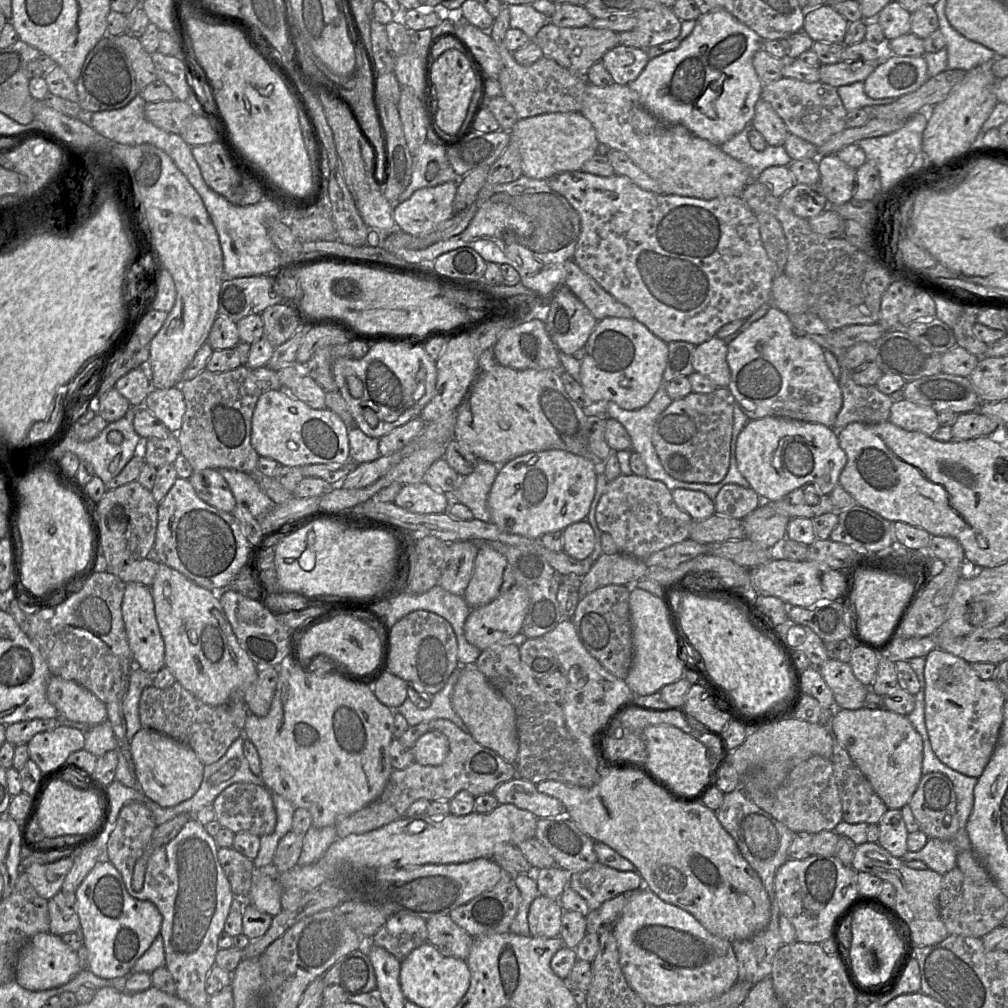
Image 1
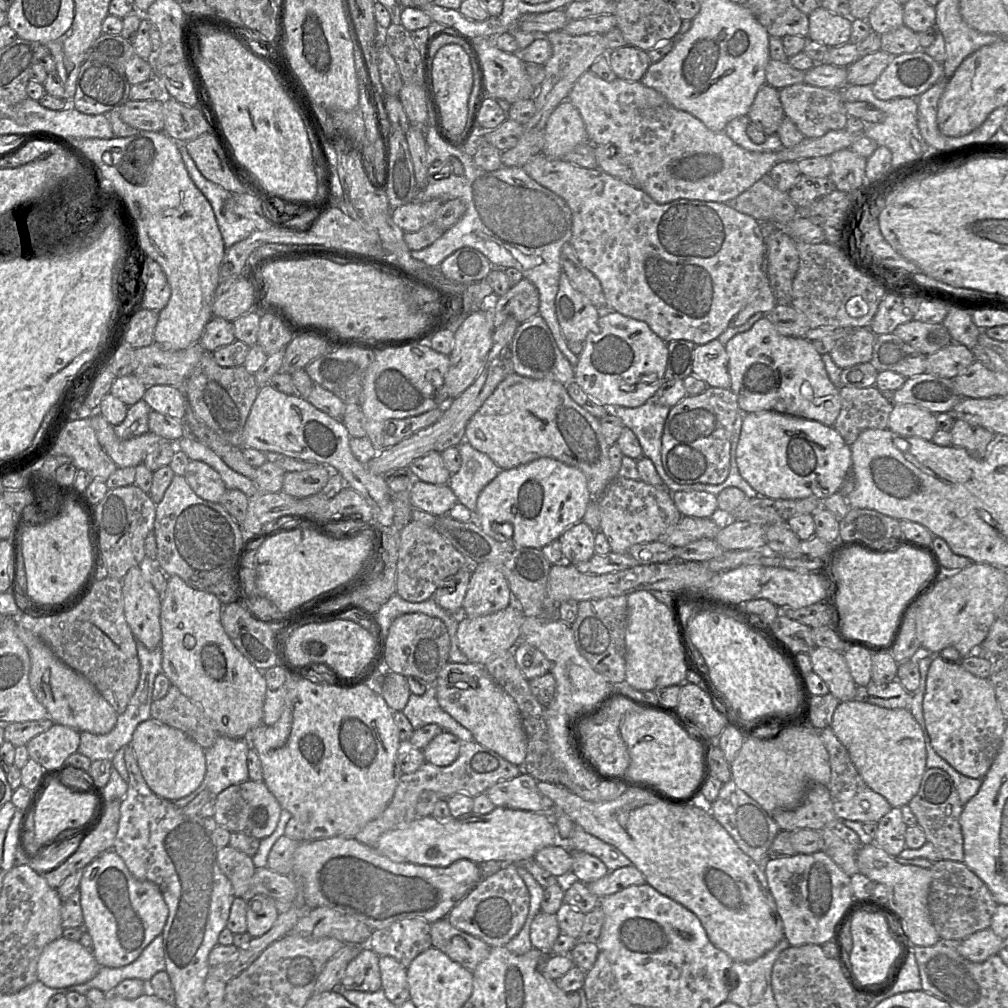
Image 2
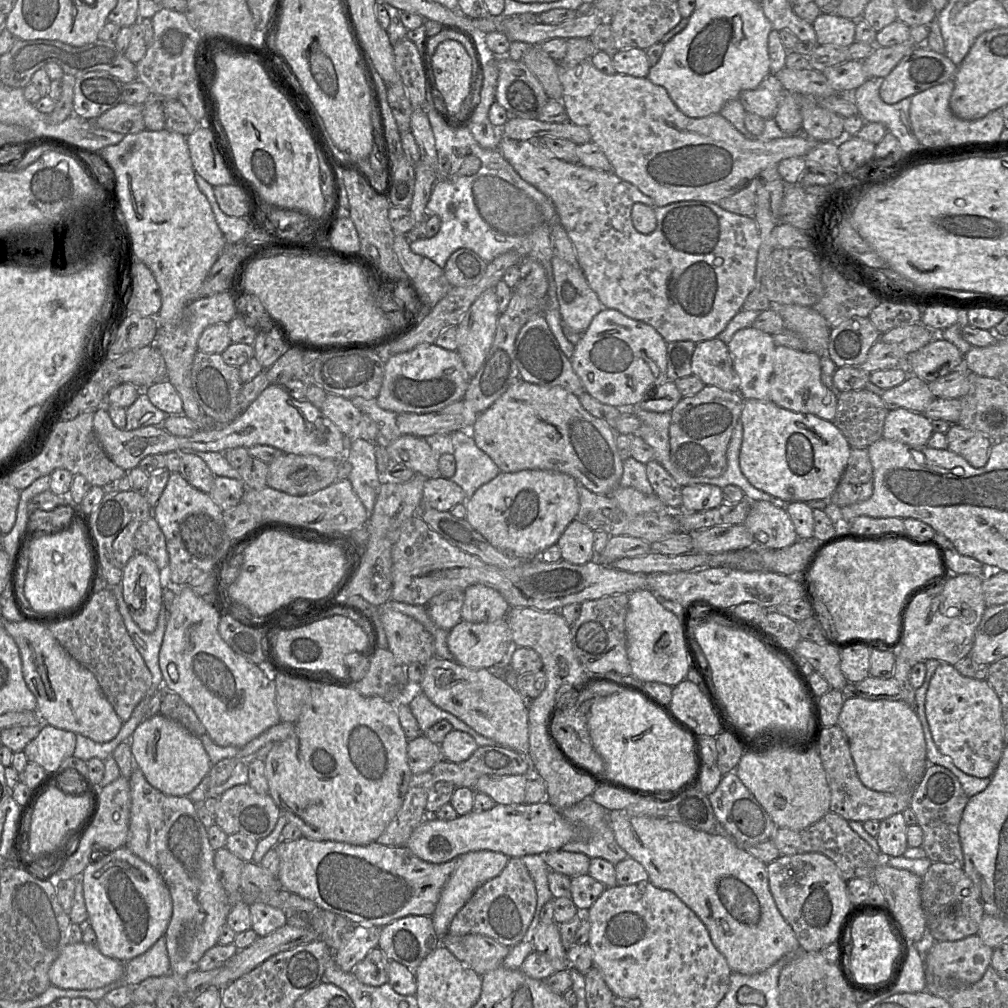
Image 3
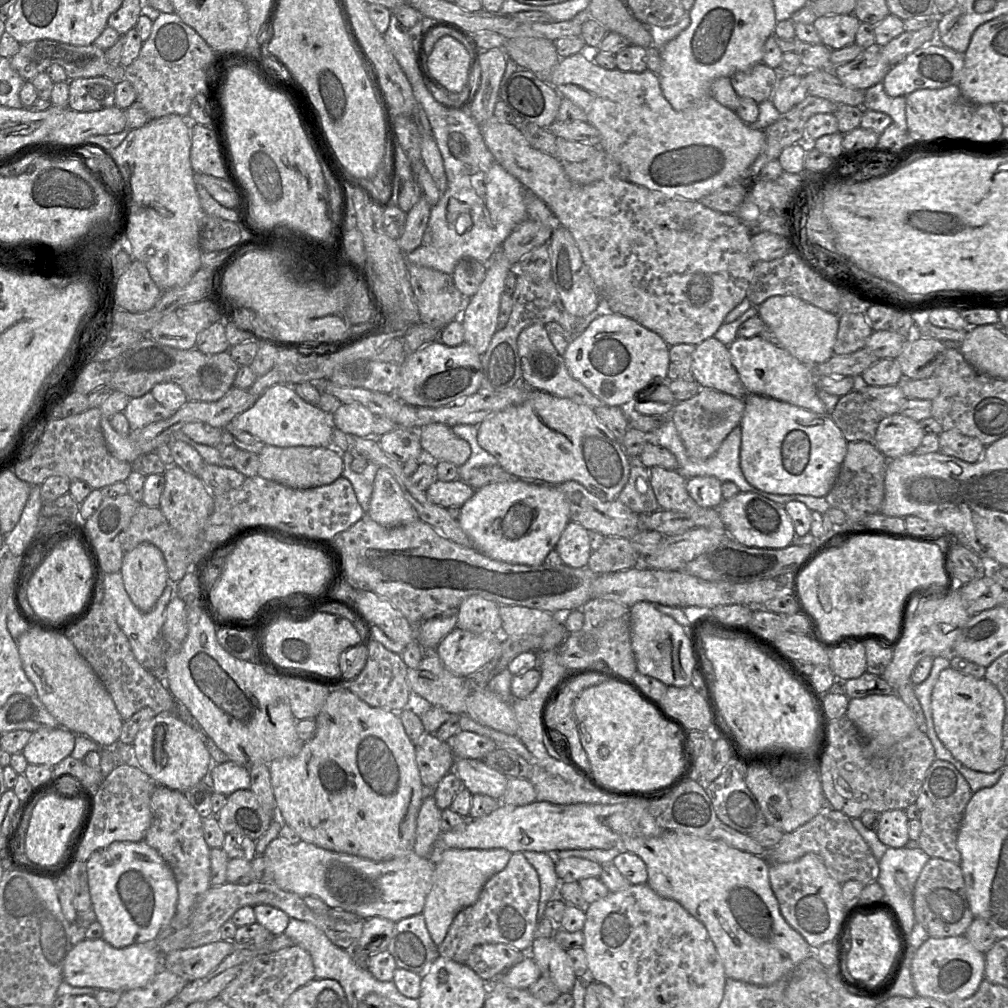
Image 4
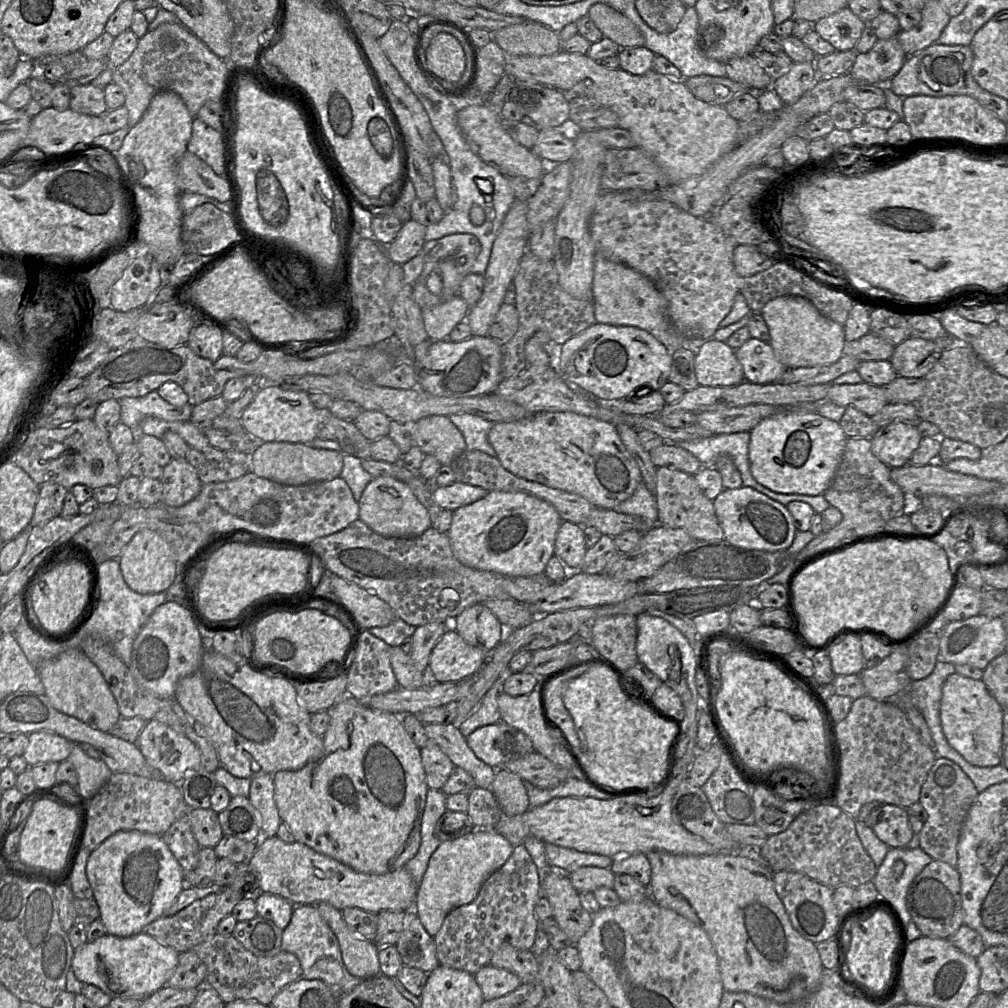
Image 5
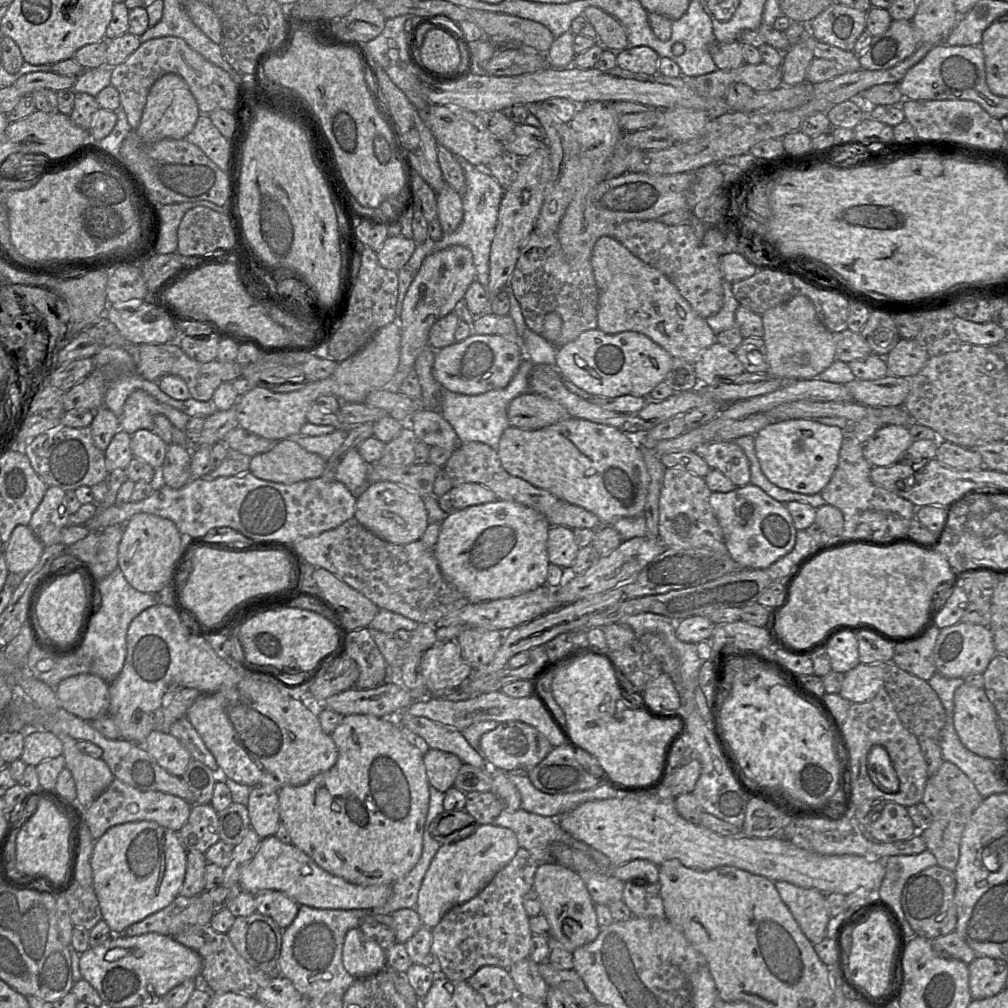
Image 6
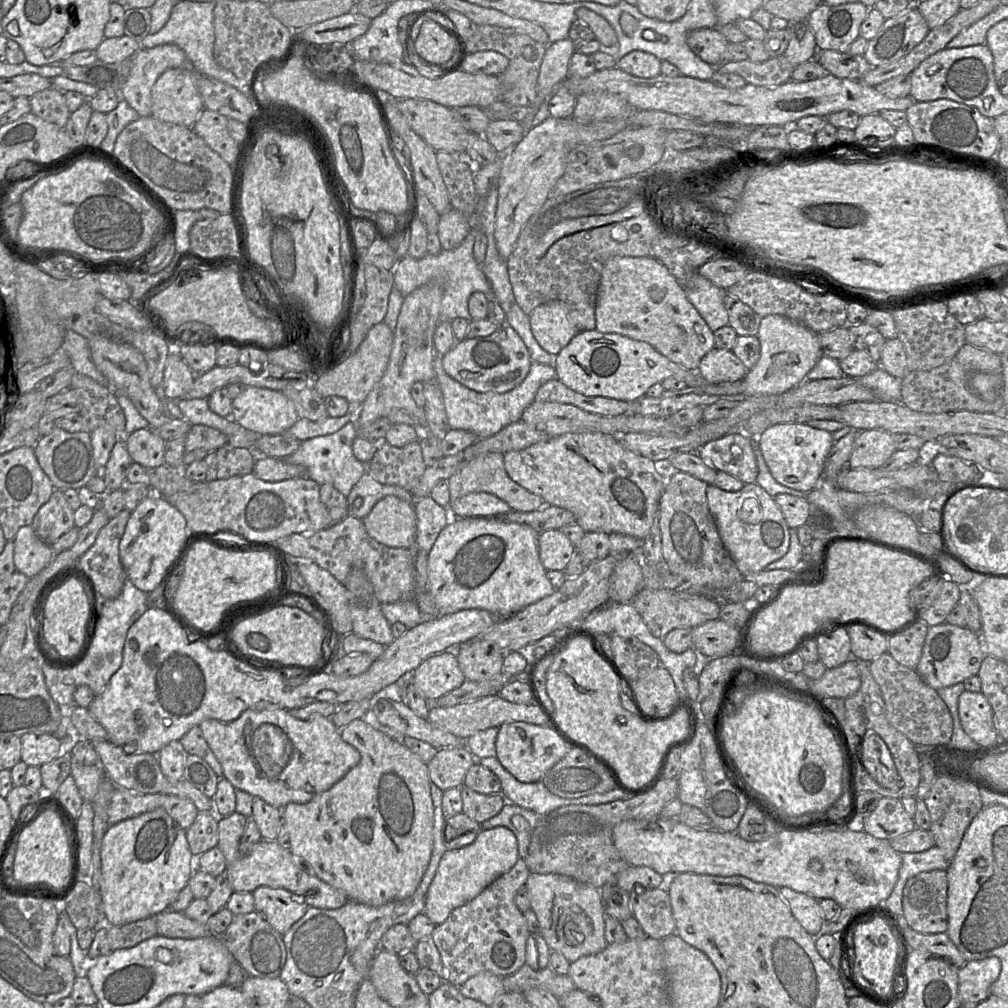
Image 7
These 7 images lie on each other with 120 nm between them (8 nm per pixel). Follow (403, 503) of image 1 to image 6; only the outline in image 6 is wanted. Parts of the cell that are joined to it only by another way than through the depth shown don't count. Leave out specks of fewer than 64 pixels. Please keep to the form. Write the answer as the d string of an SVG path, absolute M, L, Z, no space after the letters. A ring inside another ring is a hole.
M465 483L453 487L438 499L440 508L448 515L470 506L494 502L496 495L478 483Z

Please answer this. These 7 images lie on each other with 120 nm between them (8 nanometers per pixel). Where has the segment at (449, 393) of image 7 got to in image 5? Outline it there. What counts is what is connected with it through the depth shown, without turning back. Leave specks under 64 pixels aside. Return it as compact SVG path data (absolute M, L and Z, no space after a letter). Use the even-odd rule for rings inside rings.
M468 413L452 414L448 417L462 433L466 451L479 450L496 457L496 452L488 441L488 434L494 422Z

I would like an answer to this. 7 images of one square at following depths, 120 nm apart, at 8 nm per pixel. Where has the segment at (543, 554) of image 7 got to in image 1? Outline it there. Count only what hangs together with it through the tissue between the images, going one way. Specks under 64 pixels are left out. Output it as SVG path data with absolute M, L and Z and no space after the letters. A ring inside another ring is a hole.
M587 519L566 527L563 536L563 551L576 560L588 558L595 548L595 534Z

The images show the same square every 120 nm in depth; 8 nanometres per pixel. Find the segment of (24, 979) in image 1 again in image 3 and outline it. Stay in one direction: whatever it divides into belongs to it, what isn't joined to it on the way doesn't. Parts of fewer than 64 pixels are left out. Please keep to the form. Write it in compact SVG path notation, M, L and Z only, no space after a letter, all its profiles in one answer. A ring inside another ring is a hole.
M85 944L66 945L48 971L52 986L61 989L93 990L120 980L124 973L124 963L104 956L97 947Z

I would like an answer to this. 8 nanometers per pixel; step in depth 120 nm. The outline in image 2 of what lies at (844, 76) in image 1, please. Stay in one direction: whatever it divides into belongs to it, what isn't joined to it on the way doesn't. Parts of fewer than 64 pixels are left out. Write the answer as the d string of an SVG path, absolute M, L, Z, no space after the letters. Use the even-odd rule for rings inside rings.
M883 50L860 57L847 67L848 85L872 85L894 57Z

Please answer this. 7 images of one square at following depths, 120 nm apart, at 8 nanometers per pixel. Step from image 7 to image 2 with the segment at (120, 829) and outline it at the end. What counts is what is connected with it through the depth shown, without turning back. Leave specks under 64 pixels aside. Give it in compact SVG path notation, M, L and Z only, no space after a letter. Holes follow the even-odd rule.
M115 851L104 852L84 869L78 889L84 928L92 938L93 955L101 967L131 964L162 933L169 911L159 887L136 879Z

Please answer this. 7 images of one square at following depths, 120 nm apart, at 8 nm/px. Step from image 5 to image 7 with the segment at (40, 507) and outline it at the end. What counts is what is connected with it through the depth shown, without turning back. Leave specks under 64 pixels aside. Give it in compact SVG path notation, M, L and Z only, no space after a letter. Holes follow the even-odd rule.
M55 489L50 499L34 516L31 526L44 543L53 545L63 534L75 526L74 512L63 492Z

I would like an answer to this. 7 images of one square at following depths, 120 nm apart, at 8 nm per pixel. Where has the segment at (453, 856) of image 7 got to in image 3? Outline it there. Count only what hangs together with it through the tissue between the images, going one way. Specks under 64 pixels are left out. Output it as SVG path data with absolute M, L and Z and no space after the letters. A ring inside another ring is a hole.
M481 850L468 852L454 859L457 860L456 867L445 884L436 909L431 916L435 933L440 940L448 934L453 918L472 897L475 890L498 876L506 867L510 858L500 852Z

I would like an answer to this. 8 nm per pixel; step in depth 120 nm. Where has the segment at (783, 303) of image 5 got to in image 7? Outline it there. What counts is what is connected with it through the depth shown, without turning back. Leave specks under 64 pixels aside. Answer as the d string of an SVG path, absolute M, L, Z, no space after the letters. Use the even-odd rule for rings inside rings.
M782 315L763 317L756 335L760 342L760 358L739 381L740 397L780 395L805 381L808 372L822 356L818 334Z

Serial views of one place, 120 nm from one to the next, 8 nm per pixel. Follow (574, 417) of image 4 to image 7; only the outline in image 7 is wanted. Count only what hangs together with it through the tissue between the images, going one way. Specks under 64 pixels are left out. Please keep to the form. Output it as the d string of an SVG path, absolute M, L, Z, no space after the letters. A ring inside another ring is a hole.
M601 432L562 434L523 450L507 452L504 466L514 482L541 497L545 506L557 506L573 513L576 524L585 532L620 533L640 540L650 531L667 480L664 466L625 448L616 436Z

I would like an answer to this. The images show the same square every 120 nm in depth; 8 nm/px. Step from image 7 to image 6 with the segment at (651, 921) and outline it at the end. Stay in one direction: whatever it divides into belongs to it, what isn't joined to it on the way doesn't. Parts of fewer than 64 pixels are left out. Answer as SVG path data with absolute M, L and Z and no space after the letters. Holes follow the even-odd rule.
M639 881L624 883L623 901L633 916L641 918L666 918L658 884L643 884Z

